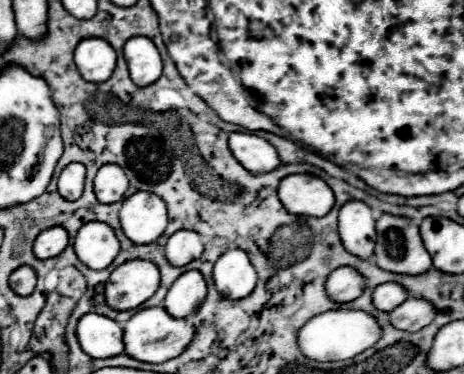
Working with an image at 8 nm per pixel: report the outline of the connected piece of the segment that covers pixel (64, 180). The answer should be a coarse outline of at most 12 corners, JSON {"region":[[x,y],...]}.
{"region":[[69,164],[59,176],[59,194],[81,198],[85,166]]}

